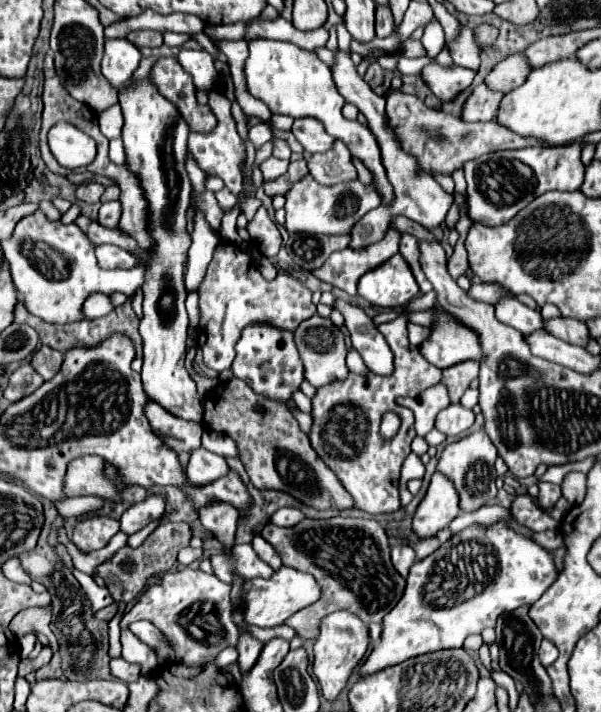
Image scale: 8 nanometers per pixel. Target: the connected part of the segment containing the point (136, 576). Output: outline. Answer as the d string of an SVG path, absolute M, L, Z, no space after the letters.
M165 523L159 525L141 547L121 547L111 559L103 561L97 569L95 575L103 577L111 597L115 601L123 601L123 603L131 603L147 585L147 579L157 575L157 573L165 573L173 567L173 563L177 561L177 553L181 547L187 547L191 541L193 533L191 527L187 523Z

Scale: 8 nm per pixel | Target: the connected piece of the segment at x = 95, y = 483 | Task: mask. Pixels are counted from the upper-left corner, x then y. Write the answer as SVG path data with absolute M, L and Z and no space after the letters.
M85 455L85 457L73 459L69 463L69 469L63 481L65 497L97 495L97 497L107 497L117 501L119 489L111 481L105 481L101 475L103 475L103 457Z

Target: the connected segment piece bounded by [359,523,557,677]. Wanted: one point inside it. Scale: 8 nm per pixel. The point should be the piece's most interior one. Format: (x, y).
(460, 590)

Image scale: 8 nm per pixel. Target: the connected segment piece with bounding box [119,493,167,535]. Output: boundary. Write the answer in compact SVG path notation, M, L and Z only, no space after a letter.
M153 493L149 497L145 497L139 503L133 503L123 515L121 515L121 529L129 535L133 535L135 531L143 529L147 523L151 523L153 519L157 519L163 511L165 511L165 495L163 493Z

